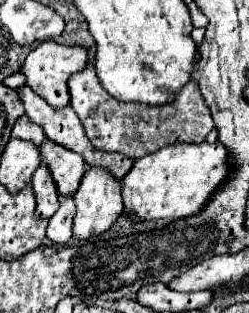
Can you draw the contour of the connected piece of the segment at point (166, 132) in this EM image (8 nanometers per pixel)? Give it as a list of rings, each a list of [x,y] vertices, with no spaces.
[[[90,59],[84,71],[74,73],[74,77],[70,77],[68,87],[70,87],[70,97],[72,97],[70,107],[74,107],[76,115],[80,117],[92,145],[102,151],[118,151],[130,159],[138,159],[166,145],[202,143],[206,135],[214,129],[210,111],[206,109],[206,103],[202,101],[196,81],[186,85],[186,89],[182,89],[184,93],[178,95],[178,101],[170,105],[148,107],[148,105],[120,103],[112,95],[108,95],[106,89],[100,85],[94,73],[92,59]]]

